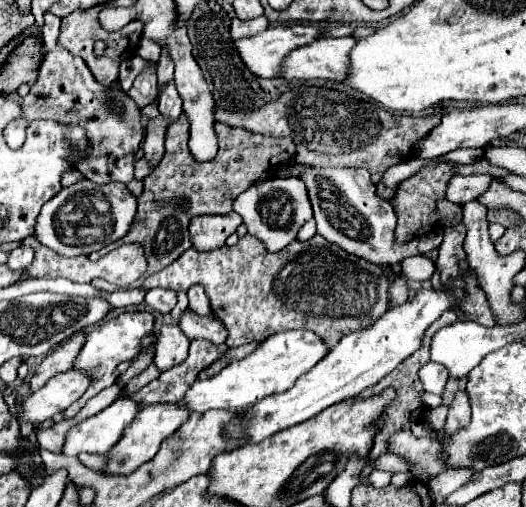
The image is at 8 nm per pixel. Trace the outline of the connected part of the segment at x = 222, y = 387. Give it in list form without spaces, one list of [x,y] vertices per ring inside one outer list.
[[[311,331],[275,333],[259,343],[253,353],[239,361],[231,361],[231,365],[221,369],[217,375],[205,381],[195,381],[185,397],[179,401],[179,405],[185,405],[193,413],[205,413],[211,409],[241,411],[271,393],[283,393],[283,389],[289,389],[299,375],[307,373],[307,369],[311,369],[311,365],[315,365],[315,361],[325,355],[325,343]]]

